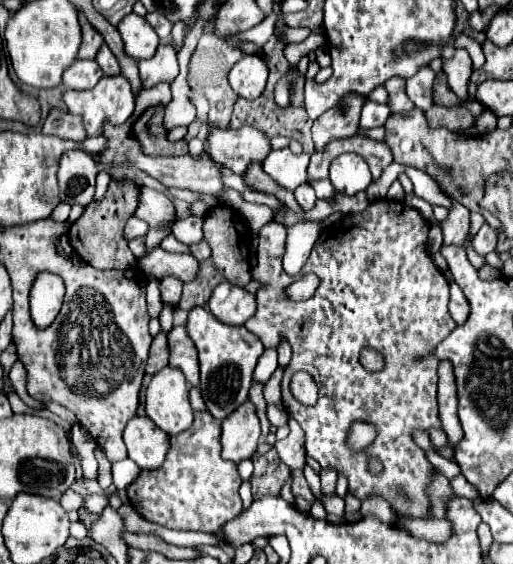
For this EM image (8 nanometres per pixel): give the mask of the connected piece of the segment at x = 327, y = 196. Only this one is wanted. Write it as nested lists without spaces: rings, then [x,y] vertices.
[[[317,181],[317,183],[311,183],[311,185],[313,185],[313,189],[315,189],[315,193],[317,193],[317,197],[319,197],[319,199],[333,201],[333,199],[335,199],[335,195],[337,195],[335,187],[331,187],[331,183],[329,183],[329,181]]]

